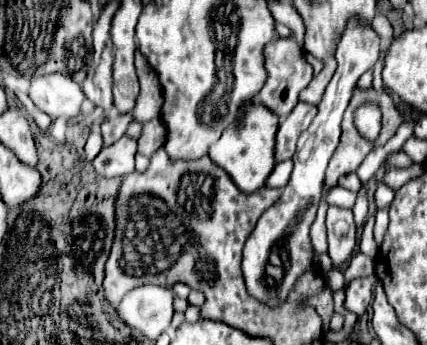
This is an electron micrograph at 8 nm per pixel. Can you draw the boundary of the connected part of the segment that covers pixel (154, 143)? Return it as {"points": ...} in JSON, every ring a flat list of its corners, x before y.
{"points":[[164,123,142,125,142,135,138,139,138,153,150,157,152,151,160,149,162,143,164,143]]}

